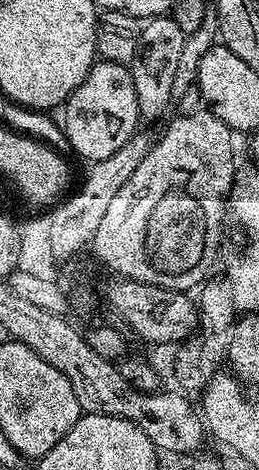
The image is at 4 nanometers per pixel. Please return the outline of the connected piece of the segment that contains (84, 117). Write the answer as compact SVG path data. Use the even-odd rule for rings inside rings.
M106 59L94 62L87 77L65 100L64 111L65 138L75 154L82 155L89 163L111 157L111 153L120 149L138 130L137 123L141 119L132 70L124 63L112 63Z

